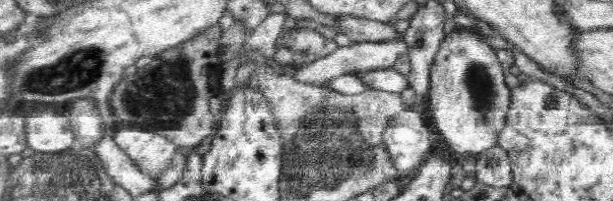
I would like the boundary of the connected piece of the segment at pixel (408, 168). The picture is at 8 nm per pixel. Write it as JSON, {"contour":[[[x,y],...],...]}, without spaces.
{"contour":[[[403,112],[391,122],[385,134],[389,154],[405,177],[416,172],[431,148],[431,133],[416,113]]]}

